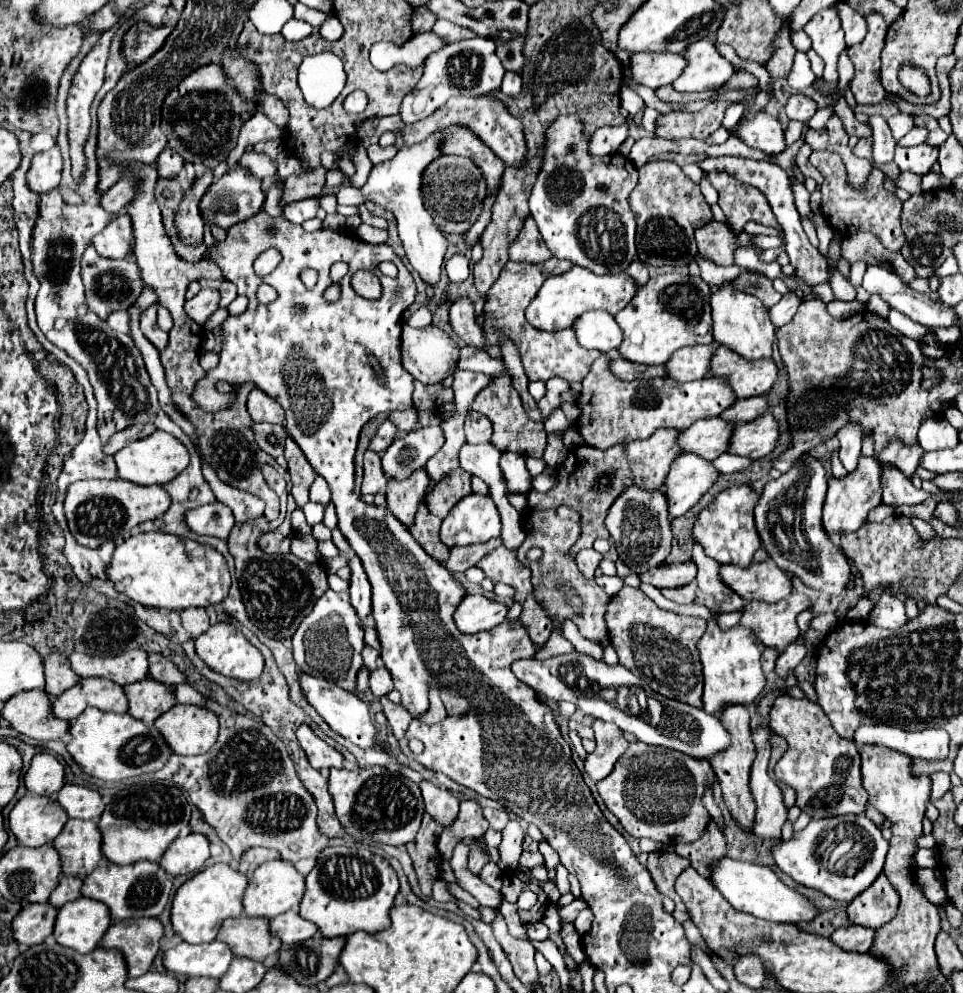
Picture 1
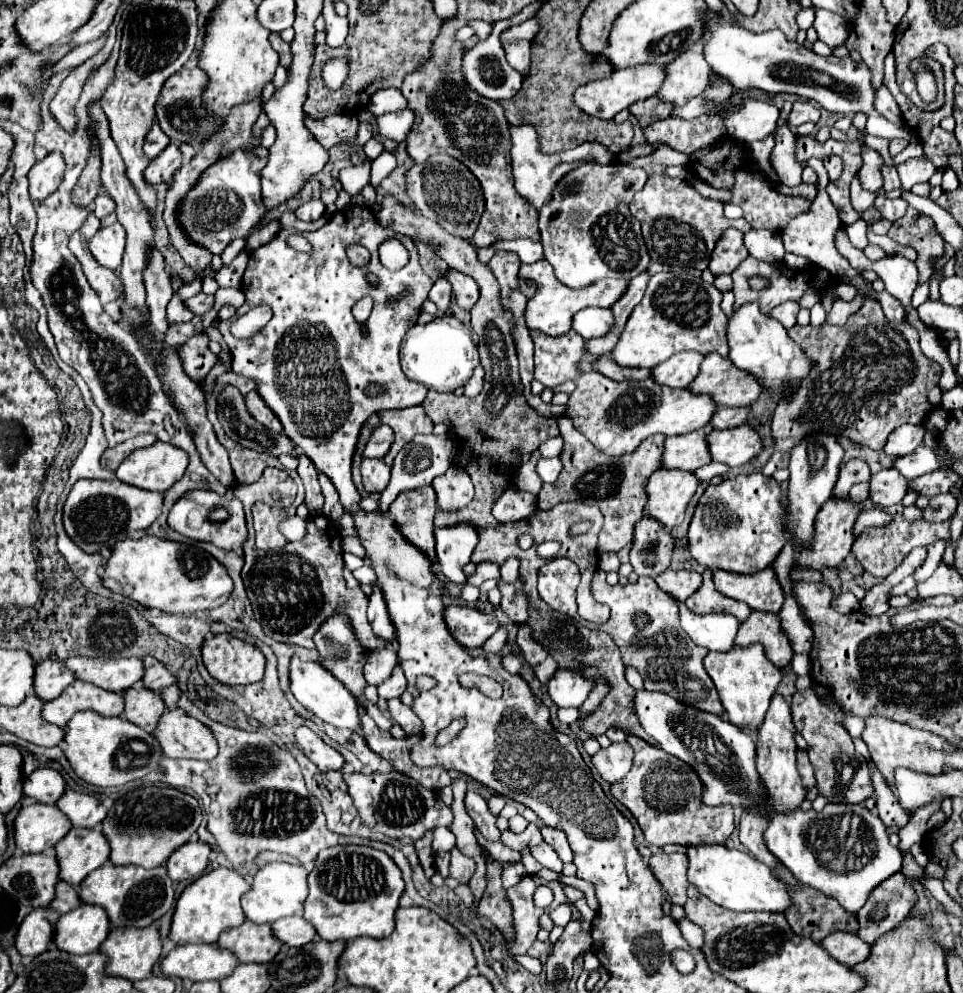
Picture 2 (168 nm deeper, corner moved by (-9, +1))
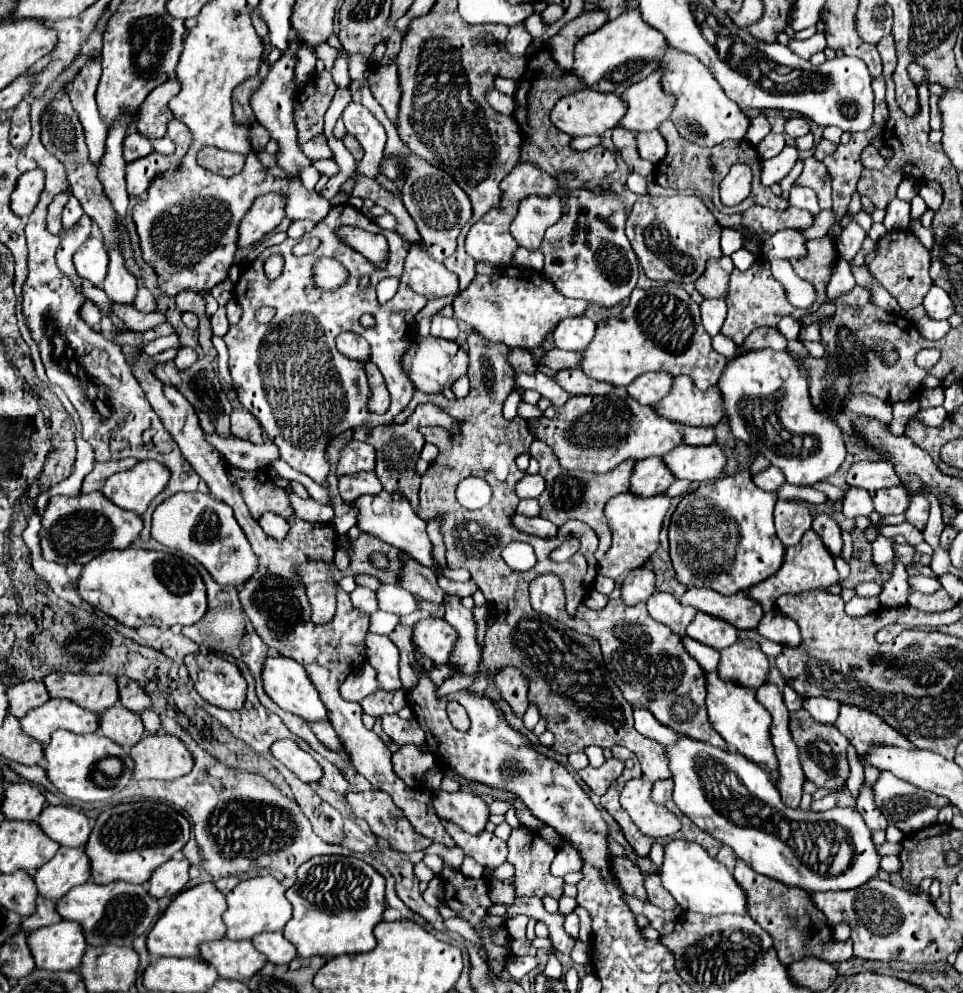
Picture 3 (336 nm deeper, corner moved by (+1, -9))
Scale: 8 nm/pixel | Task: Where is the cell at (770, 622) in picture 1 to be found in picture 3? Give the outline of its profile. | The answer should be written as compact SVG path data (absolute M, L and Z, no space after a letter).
M738 639L732 647L720 651L718 673L726 681L736 681L746 687L762 687L768 681L770 663L760 645L752 639Z

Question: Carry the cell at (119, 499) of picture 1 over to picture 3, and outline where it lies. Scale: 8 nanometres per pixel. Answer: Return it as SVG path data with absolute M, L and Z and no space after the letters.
M80 493L80 495L60 495L52 497L44 517L42 517L42 555L48 561L56 561L62 565L80 563L86 565L96 555L108 549L126 549L142 531L142 517L134 511L124 511L102 493Z

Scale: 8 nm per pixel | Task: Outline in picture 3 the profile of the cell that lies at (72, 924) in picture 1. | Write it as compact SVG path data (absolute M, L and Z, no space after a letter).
M60 921L32 931L28 937L36 967L46 971L74 971L86 951L86 939L80 925Z

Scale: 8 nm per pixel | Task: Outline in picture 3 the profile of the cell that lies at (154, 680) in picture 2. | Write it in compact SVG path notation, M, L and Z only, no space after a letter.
M120 675L118 677L118 687L120 687L120 703L130 709L140 713L142 709L146 709L150 705L150 695L130 677Z

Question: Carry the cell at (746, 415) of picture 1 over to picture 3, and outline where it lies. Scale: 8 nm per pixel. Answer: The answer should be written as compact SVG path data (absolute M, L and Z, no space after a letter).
M684 427L684 443L688 445L710 445L714 441L714 427Z

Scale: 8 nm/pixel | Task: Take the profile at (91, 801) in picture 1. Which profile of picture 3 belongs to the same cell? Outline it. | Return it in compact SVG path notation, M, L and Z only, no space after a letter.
M46 805L38 817L38 825L50 839L66 847L82 847L90 835L88 817L62 805Z

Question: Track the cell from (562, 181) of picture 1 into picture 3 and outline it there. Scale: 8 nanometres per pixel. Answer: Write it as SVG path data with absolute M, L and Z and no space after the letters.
M572 189L564 199L560 219L546 231L540 251L544 253L544 273L564 297L586 299L612 309L628 299L638 279L638 259L624 233L626 211L622 195L616 191Z

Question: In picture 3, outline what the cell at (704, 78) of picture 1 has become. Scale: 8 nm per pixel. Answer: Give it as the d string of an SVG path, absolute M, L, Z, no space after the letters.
M660 71L648 75L640 83L634 83L624 91L628 101L628 113L622 117L622 125L630 131L652 131L672 115L672 95L664 95L660 87Z

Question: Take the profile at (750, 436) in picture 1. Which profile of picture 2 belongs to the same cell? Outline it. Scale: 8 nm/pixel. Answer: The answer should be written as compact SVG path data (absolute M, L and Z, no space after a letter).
M740 425L726 431L712 431L706 437L712 461L724 463L728 467L740 467L760 453L760 435L748 425Z

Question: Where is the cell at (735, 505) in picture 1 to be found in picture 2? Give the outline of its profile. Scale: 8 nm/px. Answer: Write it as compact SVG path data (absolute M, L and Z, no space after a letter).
M762 473L724 479L718 485L708 485L704 495L700 497L688 529L688 551L698 565L712 571L726 569L730 573L756 573L770 567L778 557L782 545L786 543L784 519L786 519L786 505L782 503L782 491L776 479L764 477Z

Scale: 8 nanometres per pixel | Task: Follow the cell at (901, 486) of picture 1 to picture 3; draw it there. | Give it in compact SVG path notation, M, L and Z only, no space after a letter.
M850 487L846 497L844 497L844 507L842 507L844 515L848 519L854 519L856 515L870 515L874 511L872 507L872 497L868 491L864 489L856 489L856 487Z

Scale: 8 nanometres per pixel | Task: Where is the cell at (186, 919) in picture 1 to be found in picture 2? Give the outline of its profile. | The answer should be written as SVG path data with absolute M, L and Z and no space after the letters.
M214 869L194 883L190 883L180 899L170 923L170 939L174 943L216 943L222 929L238 927L244 923L244 913L240 907L240 897L250 889L244 877L234 869Z

